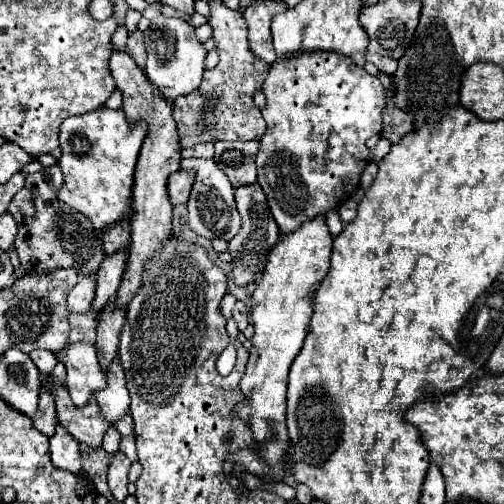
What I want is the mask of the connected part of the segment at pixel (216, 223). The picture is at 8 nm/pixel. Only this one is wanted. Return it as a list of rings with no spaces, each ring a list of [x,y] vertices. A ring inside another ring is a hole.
[[[183,159],[181,169],[195,169],[197,171],[195,185],[193,185],[191,197],[187,201],[189,227],[205,239],[229,241],[241,229],[241,217],[239,217],[239,211],[237,211],[237,205],[233,199],[233,187],[231,187],[227,175],[223,175],[223,171],[211,159]]]

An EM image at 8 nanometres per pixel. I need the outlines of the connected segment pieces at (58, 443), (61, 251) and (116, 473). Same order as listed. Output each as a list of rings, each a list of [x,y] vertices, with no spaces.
[[[57,425],[57,431],[51,437],[51,461],[53,465],[73,471],[75,475],[83,473],[83,465],[79,457],[79,443],[61,425]]]
[[[57,165],[45,167],[33,175],[27,175],[25,189],[19,191],[19,195],[13,197],[9,205],[9,213],[17,221],[17,237],[15,237],[15,249],[21,261],[21,267],[27,273],[45,273],[57,267],[77,267],[79,275],[91,275],[97,273],[105,253],[103,253],[103,241],[99,231],[83,217],[81,213],[75,213],[75,209],[63,205],[57,199],[57,193],[63,185],[63,175]]]
[[[117,451],[111,459],[111,465],[109,465],[109,473],[107,473],[107,481],[109,481],[109,489],[115,497],[115,501],[123,501],[129,493],[127,493],[127,475],[129,475],[129,467],[131,467],[131,461],[121,453]]]

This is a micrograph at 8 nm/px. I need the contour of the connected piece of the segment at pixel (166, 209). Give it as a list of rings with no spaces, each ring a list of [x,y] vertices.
[[[111,51],[109,57],[109,69],[117,83],[117,89],[123,95],[123,111],[129,123],[147,121],[149,131],[143,141],[143,147],[139,151],[139,161],[135,165],[135,185],[133,185],[133,207],[135,213],[131,215],[131,245],[129,245],[129,263],[127,271],[123,275],[121,287],[117,291],[115,305],[127,307],[127,303],[133,299],[141,285],[141,273],[147,257],[155,255],[157,249],[163,245],[163,241],[171,235],[171,203],[167,197],[167,177],[179,169],[181,161],[181,147],[179,147],[179,135],[177,125],[171,115],[171,105],[155,93],[155,87],[147,81],[147,75],[137,67],[133,57],[125,51]]]

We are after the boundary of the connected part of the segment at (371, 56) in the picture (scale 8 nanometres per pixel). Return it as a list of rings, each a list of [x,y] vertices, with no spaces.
[[[367,53],[367,61],[371,61],[379,71],[383,71],[387,75],[393,75],[397,71],[397,61],[391,59],[391,57],[383,57],[383,55],[377,55],[377,53]]]

